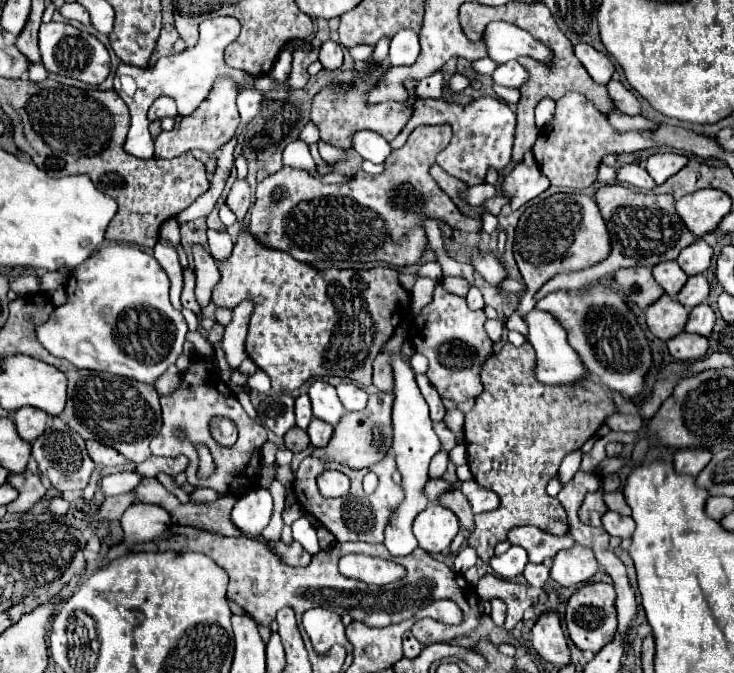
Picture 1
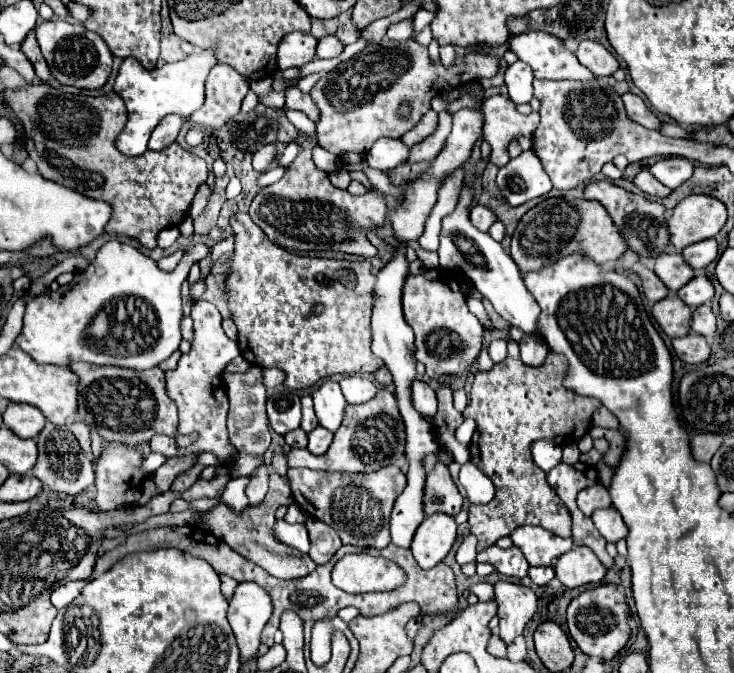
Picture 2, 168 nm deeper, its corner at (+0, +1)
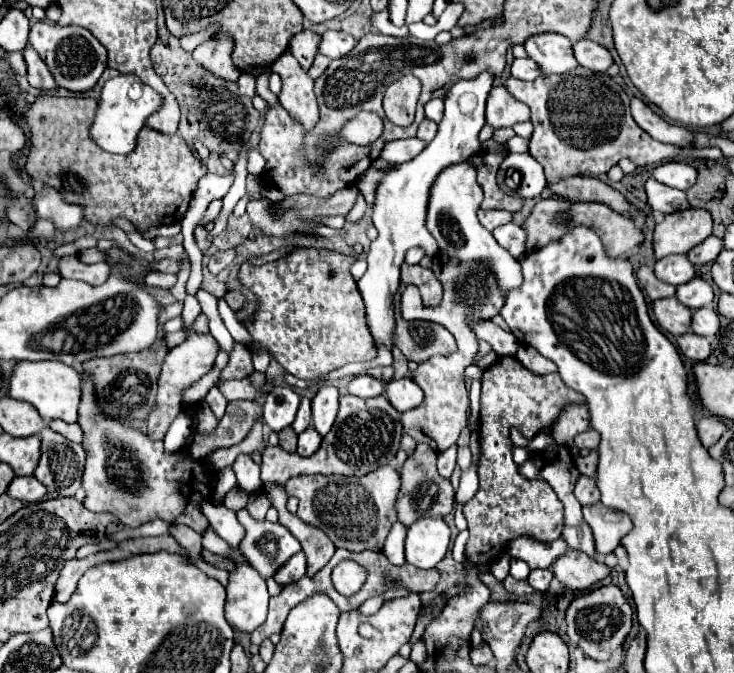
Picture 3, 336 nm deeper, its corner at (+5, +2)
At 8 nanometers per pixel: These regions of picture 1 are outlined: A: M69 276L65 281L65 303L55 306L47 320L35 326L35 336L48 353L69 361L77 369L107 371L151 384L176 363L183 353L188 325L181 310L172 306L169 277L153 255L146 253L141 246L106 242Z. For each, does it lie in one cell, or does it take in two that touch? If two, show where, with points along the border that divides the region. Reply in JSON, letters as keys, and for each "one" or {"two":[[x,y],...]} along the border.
{"A":"one"}

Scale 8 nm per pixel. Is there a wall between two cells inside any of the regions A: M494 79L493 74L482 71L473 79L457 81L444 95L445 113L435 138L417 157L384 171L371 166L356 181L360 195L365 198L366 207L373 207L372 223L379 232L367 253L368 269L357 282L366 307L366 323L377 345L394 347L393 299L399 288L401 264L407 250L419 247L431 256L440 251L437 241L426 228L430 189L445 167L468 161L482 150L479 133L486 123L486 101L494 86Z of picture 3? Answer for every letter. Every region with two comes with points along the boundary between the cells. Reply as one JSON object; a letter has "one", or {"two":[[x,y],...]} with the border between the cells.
{"A":{"two":[[387,170],[376,182],[372,206]]}}

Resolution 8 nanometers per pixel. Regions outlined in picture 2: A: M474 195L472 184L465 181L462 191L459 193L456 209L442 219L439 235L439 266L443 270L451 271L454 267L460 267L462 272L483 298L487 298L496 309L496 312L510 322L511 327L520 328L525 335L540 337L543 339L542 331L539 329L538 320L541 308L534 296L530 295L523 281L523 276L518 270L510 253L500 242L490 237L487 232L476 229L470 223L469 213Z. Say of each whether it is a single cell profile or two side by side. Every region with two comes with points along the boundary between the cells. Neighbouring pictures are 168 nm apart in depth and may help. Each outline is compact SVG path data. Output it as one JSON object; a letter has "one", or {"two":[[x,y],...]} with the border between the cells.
{"A":"one"}

